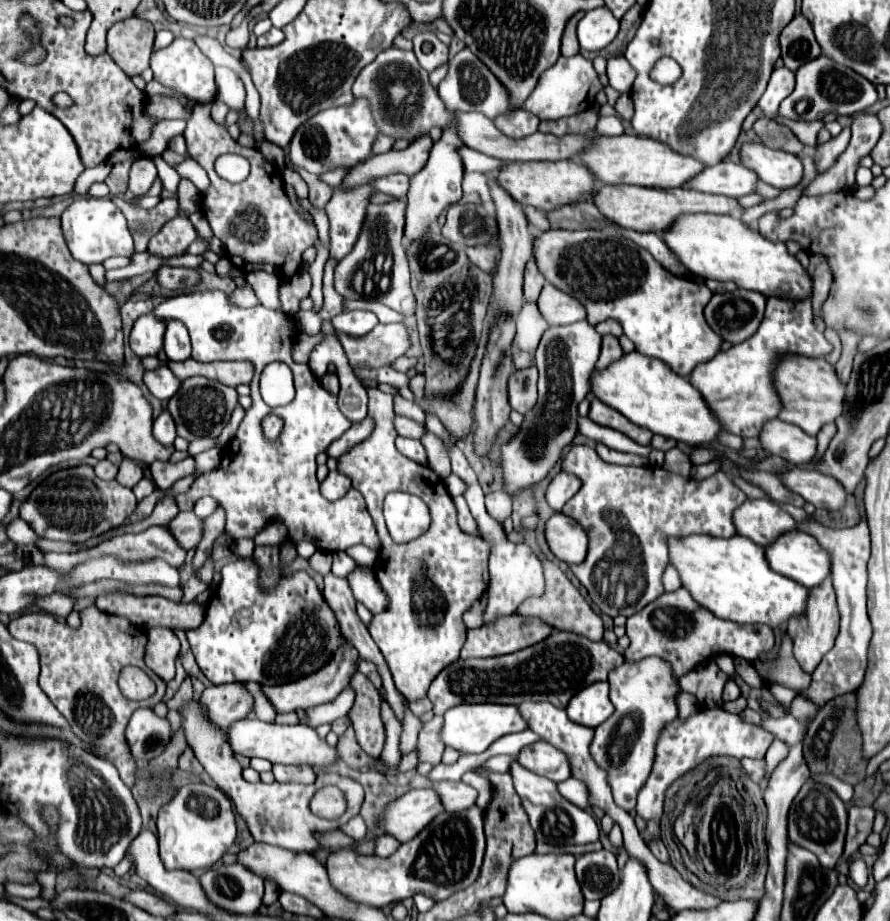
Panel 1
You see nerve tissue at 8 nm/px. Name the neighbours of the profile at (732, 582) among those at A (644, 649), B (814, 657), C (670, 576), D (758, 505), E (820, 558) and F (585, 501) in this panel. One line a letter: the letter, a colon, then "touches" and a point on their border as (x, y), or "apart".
A: touches (718, 616)
B: touches (804, 612)
C: touches (677, 572)
D: touches (751, 540)
E: touches (782, 574)
F: touches (691, 535)

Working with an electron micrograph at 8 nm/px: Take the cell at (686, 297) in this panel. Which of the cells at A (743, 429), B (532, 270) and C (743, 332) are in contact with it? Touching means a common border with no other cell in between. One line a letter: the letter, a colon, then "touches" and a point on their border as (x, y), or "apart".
A: touches (703, 363)
B: touches (539, 267)
C: touches (707, 323)

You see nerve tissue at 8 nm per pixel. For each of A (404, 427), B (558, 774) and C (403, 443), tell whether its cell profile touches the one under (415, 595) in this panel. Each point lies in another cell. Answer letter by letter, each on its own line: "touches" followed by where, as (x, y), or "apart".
A: touches (393, 425)
B: apart
C: touches (404, 456)

